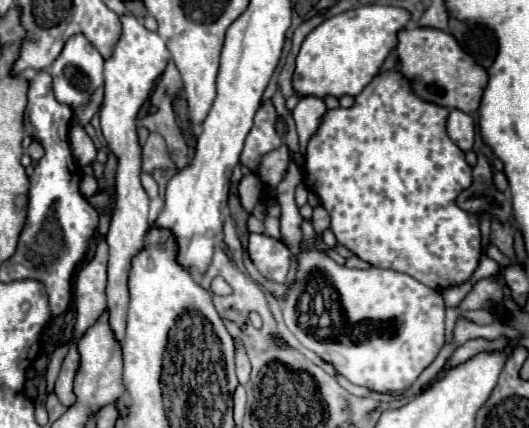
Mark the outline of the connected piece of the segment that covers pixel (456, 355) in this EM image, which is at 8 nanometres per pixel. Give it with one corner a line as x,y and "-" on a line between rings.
500,337
500,339
494,339
494,341
490,341
490,339
470,339
470,341
466,341
464,345
460,345
460,347
450,355
448,363
446,363
446,365
442,367
442,371
434,377
434,383
440,381
450,369
454,369
454,367
466,363
466,361
472,359
474,355
486,353
486,351
504,351
504,349
508,349
508,345
510,345
510,339
508,339
508,337

